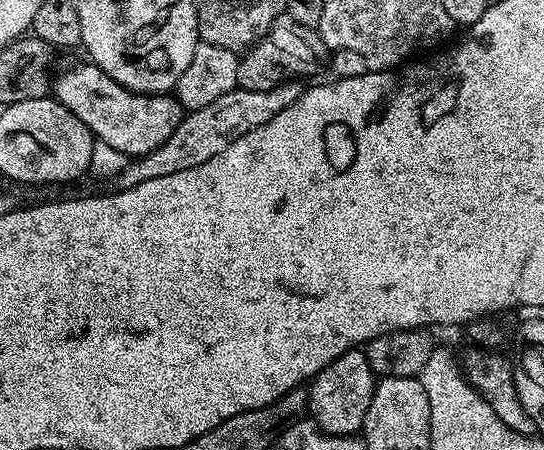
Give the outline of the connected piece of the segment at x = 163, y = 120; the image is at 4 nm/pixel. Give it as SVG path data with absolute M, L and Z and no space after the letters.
M84 61L81 67L68 67L54 79L54 97L82 125L92 130L93 136L108 147L113 147L120 155L139 157L149 155L158 149L172 133L178 129L182 118L179 99L171 94L140 95L128 91L118 81L114 81L91 61Z

